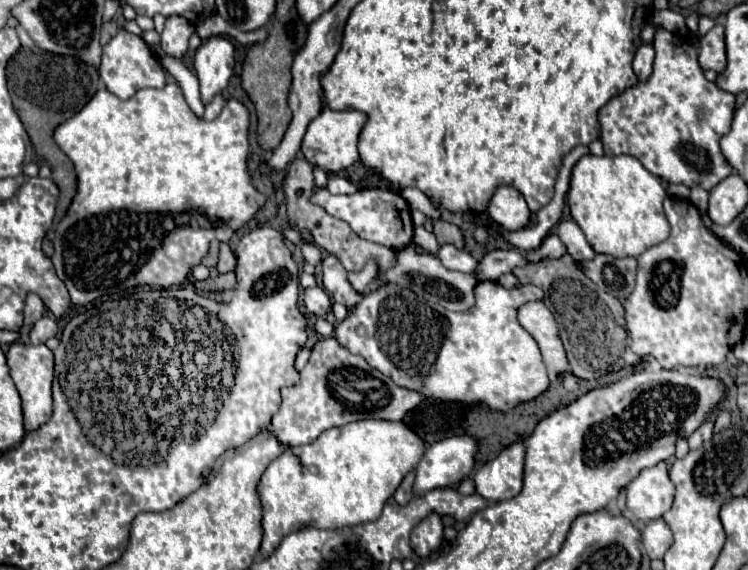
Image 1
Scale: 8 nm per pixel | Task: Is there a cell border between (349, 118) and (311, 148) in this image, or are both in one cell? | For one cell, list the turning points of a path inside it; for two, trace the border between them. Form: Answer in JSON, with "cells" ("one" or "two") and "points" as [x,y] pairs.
{"cells":"one","points":[[331,136]]}

